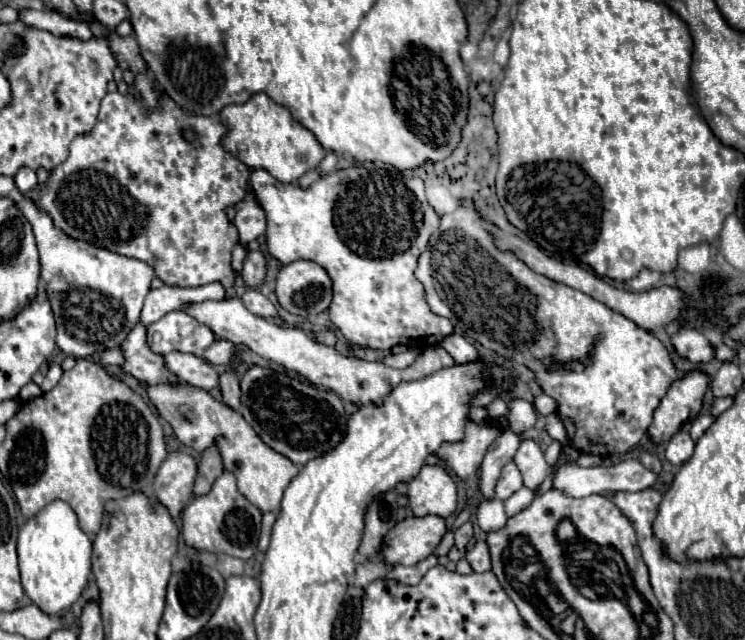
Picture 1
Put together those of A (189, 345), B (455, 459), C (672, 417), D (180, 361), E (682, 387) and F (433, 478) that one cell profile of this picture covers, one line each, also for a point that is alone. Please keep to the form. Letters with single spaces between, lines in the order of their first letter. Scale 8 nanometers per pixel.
A
B
C E
D
F

